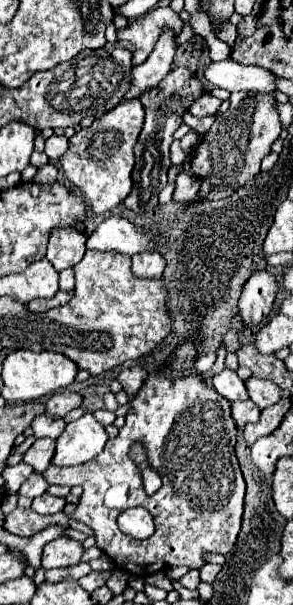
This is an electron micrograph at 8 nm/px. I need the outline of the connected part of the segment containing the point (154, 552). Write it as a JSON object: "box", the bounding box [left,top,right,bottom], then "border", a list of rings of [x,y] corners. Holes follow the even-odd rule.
{"box":[43,344,245,576],"border":[[[181,344],[177,352],[165,362],[165,366],[153,374],[149,374],[141,386],[141,390],[131,398],[131,408],[125,416],[125,426],[119,430],[119,436],[109,440],[99,456],[69,468],[51,466],[43,472],[47,482],[51,484],[81,484],[83,496],[73,514],[75,520],[87,524],[97,536],[97,548],[101,548],[119,568],[135,574],[149,576],[159,570],[167,570],[173,566],[189,566],[201,568],[205,564],[205,552],[227,554],[231,552],[235,538],[241,528],[243,514],[243,498],[245,498],[245,480],[235,456],[237,444],[237,424],[231,416],[231,402],[225,400],[213,386],[203,382],[201,372],[189,376],[169,376],[171,372],[183,374],[189,368],[195,368],[195,362],[201,354],[201,348],[193,348],[193,344]],[[133,442],[143,442],[147,446],[149,464],[161,474],[163,486],[149,496],[143,488],[143,480],[139,468],[129,460],[129,448]],[[127,508],[147,508],[155,518],[155,534],[147,540],[135,540],[123,534],[117,528],[117,516]]]}

